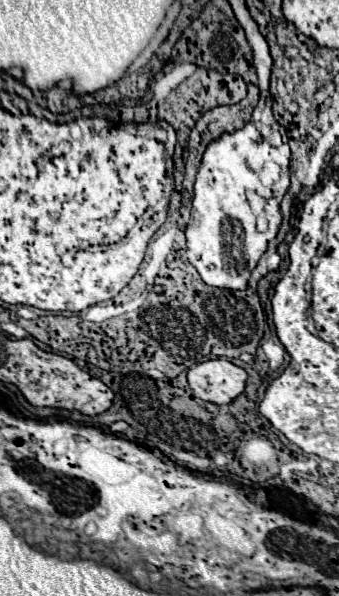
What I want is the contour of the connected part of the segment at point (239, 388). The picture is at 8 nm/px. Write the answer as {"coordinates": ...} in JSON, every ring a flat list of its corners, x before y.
{"coordinates":[[210,359,188,371,188,383,194,397,214,403,232,403,246,387,246,371,228,359]]}

